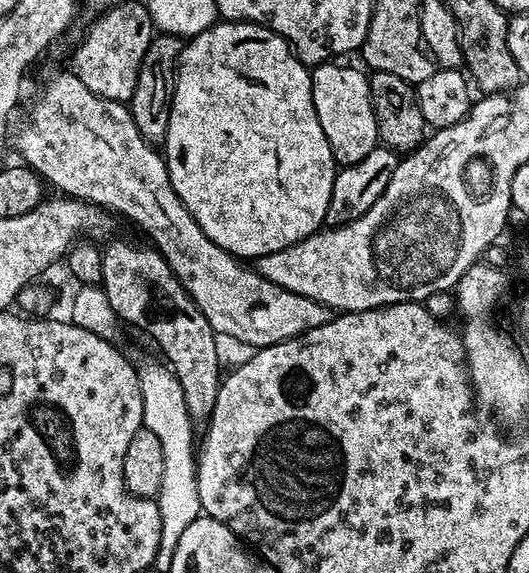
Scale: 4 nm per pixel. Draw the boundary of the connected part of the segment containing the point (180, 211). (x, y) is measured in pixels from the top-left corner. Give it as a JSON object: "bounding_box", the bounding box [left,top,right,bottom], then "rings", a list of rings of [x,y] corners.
{"bounding_box":[18,71,332,350],"rings":[[[73,71],[54,72],[47,78],[46,85],[43,86],[42,93],[38,96],[38,101],[30,108],[30,117],[27,118],[26,125],[18,132],[18,152],[22,155],[21,163],[37,172],[49,187],[51,184],[52,187],[59,188],[62,191],[59,193],[63,197],[85,200],[87,204],[96,204],[119,217],[121,217],[120,215],[127,216],[136,227],[143,228],[154,239],[151,240],[153,247],[157,248],[160,255],[166,259],[172,274],[176,274],[176,278],[182,283],[184,290],[192,298],[192,302],[196,302],[200,314],[204,314],[204,318],[208,318],[212,330],[219,337],[231,336],[232,339],[239,340],[237,342],[239,345],[257,350],[279,344],[282,340],[291,340],[294,336],[304,334],[316,326],[324,326],[332,318],[331,309],[324,307],[320,302],[316,302],[312,298],[304,298],[304,294],[292,294],[292,290],[284,290],[280,286],[276,286],[276,282],[268,282],[268,278],[264,278],[253,267],[245,268],[242,265],[245,263],[239,257],[232,256],[220,246],[216,246],[216,242],[212,242],[212,238],[208,238],[208,234],[204,234],[204,230],[200,230],[200,226],[194,221],[192,214],[188,214],[188,210],[180,202],[180,194],[176,194],[176,190],[172,190],[172,182],[168,178],[163,153],[155,145],[149,144],[140,134],[140,130],[136,130],[136,122],[132,118],[129,107],[123,101],[100,98],[100,94],[92,94],[92,90],[88,90],[88,86],[84,86],[84,82],[80,82],[80,78],[74,75]]]}

